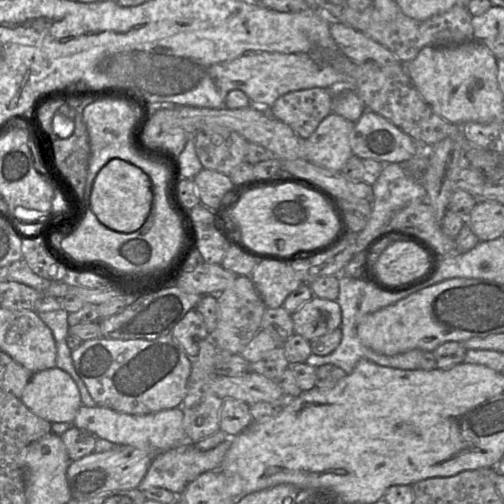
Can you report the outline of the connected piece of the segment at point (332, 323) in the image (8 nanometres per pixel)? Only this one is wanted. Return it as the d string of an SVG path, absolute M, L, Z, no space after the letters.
M313 297L292 315L294 333L308 341L341 327L342 314L337 301Z

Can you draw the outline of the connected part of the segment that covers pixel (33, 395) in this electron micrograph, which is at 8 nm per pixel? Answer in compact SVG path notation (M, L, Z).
M56 367L34 373L20 400L35 415L51 423L72 424L83 405L77 384Z

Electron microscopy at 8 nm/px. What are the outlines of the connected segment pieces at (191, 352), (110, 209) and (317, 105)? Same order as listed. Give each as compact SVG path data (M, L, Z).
M192 309L175 325L171 337L181 345L189 358L197 356L200 343L209 334L200 313Z
M121 159L110 160L97 174L89 198L89 208L107 228L132 233L146 222L153 204L152 182L137 166Z
M310 88L292 91L279 97L270 107L272 116L287 124L305 140L332 112L333 90Z

